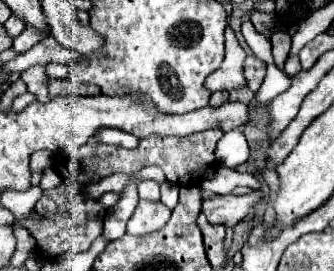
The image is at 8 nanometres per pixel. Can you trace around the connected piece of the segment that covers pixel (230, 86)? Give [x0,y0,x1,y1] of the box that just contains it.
[206,28,246,92]

